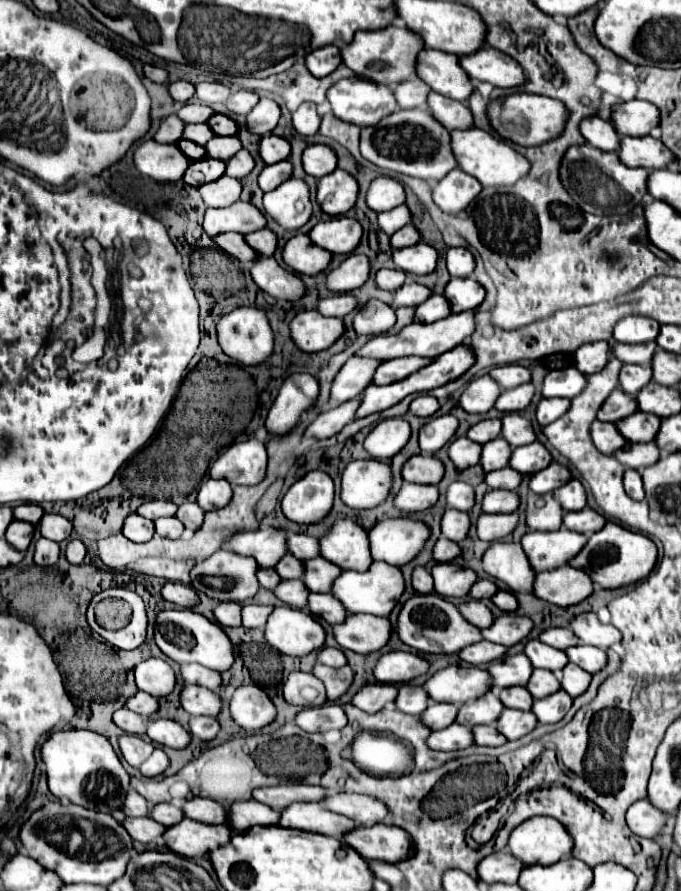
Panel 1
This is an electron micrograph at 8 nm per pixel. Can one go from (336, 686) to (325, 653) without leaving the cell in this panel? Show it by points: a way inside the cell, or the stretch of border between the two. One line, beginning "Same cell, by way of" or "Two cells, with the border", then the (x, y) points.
Two cells, with the border (317, 662), (321, 663), (322, 665), (327, 665), (328, 667), (333, 668), (340, 668), (347, 664)

